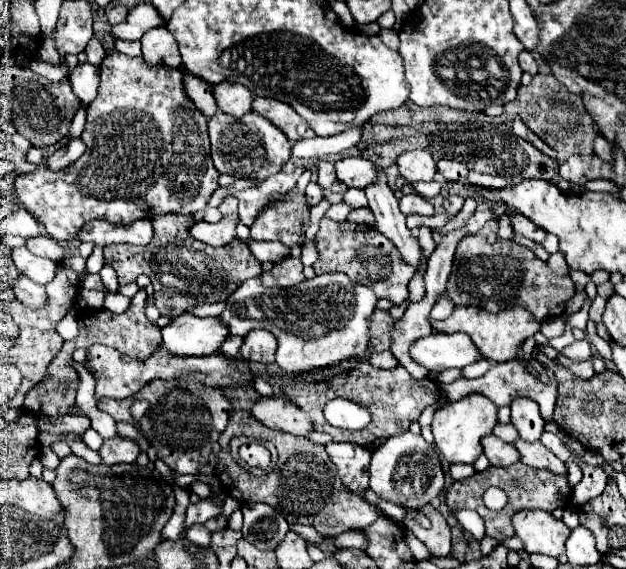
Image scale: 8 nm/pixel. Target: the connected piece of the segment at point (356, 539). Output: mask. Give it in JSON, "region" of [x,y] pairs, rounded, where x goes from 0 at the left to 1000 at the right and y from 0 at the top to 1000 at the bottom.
{"region":[[[558,933],[558,940],[532,944],[535,961],[570,961],[570,965],[586,965],[586,944],[580,933]]]}

